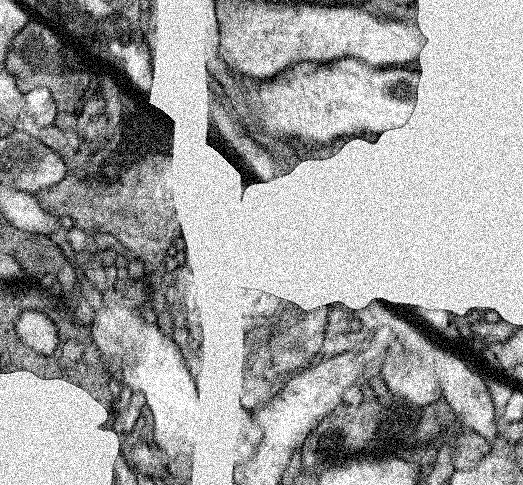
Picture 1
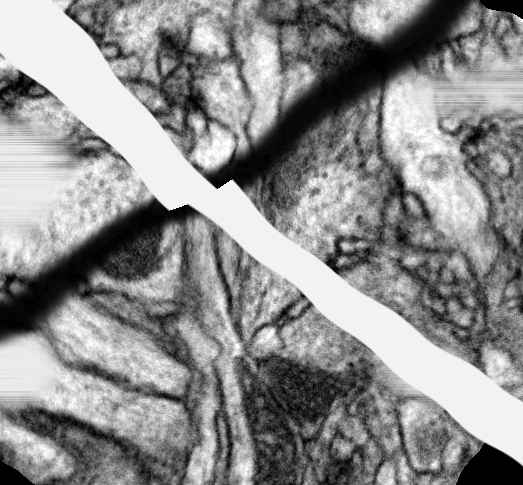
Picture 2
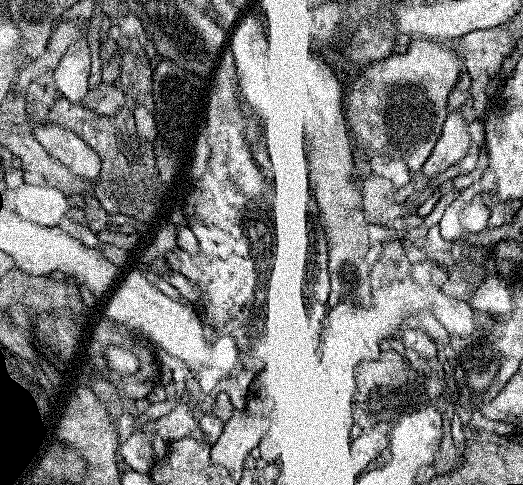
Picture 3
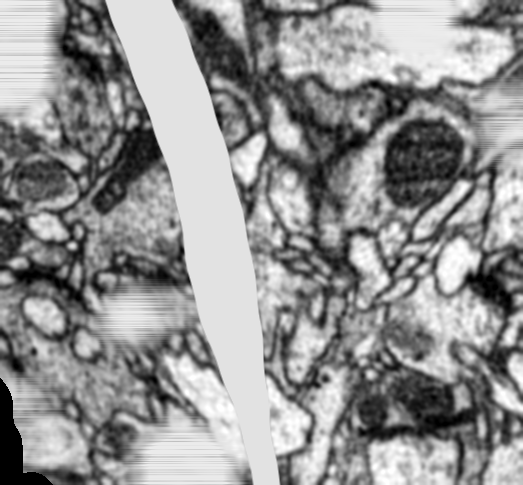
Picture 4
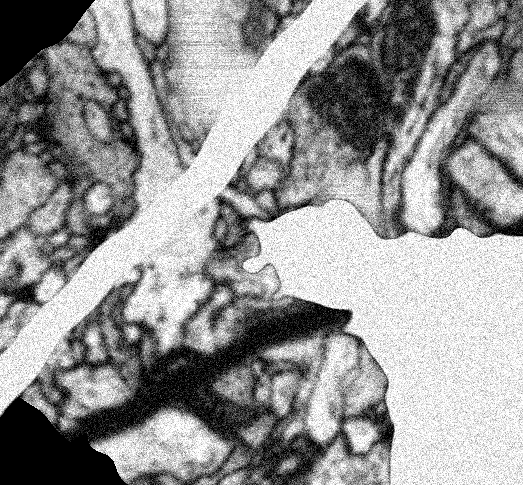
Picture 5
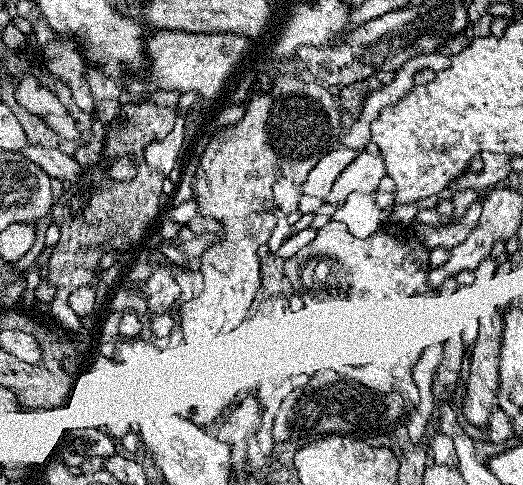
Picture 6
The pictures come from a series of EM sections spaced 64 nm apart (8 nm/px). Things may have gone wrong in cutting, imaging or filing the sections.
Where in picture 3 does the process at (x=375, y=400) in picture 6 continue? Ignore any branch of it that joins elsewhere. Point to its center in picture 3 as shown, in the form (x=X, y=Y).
(x=381, y=389)

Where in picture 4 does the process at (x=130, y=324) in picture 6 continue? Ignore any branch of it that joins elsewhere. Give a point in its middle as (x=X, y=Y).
(x=196, y=347)

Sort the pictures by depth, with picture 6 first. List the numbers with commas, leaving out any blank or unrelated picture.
6, 4, 1, 2, 5, 3

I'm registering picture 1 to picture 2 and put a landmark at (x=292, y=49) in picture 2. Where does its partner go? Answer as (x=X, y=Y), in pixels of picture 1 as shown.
(x=437, y=405)

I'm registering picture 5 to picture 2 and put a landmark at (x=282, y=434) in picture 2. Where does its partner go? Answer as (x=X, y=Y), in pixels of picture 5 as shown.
(x=389, y=59)

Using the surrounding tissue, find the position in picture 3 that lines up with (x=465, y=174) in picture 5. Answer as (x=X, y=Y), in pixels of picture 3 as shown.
(x=321, y=34)

